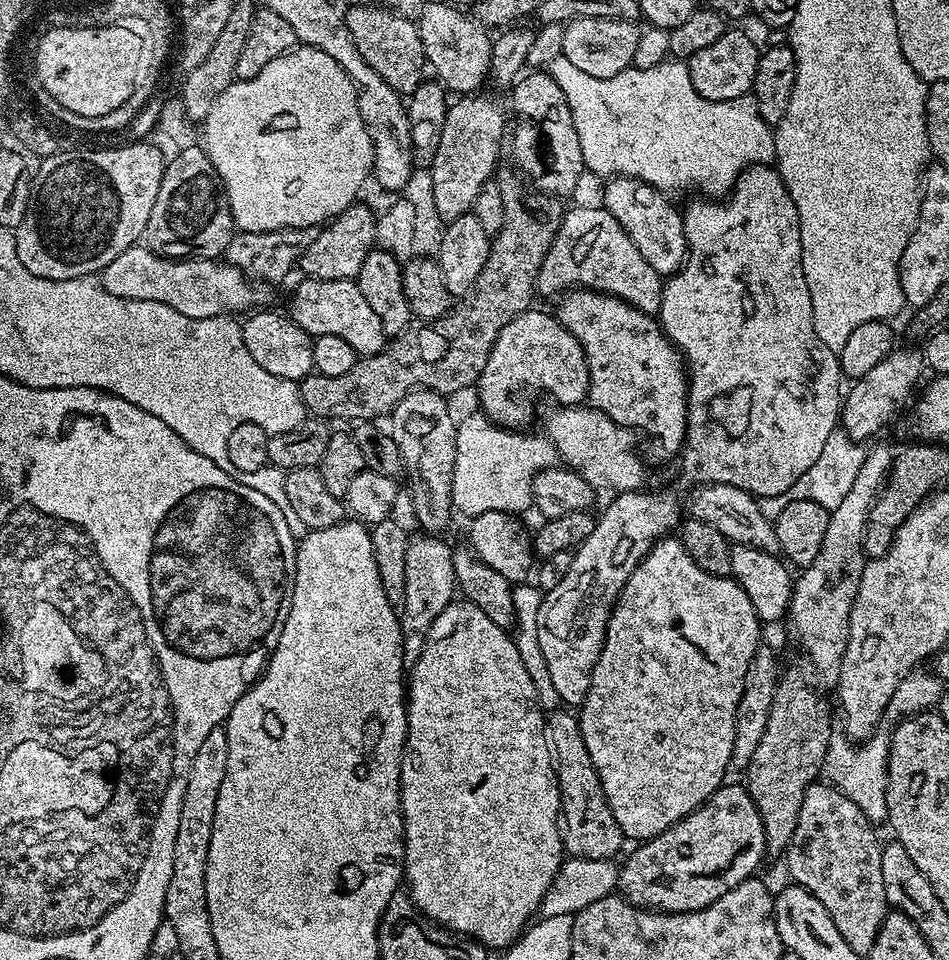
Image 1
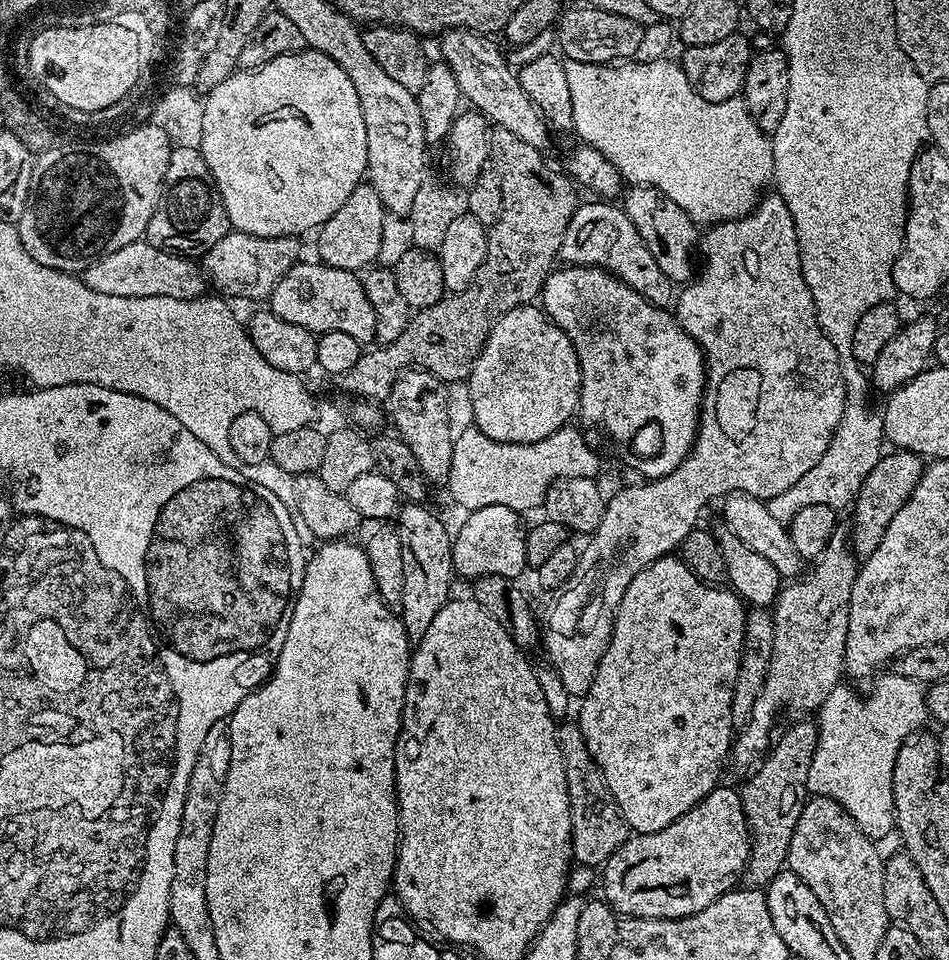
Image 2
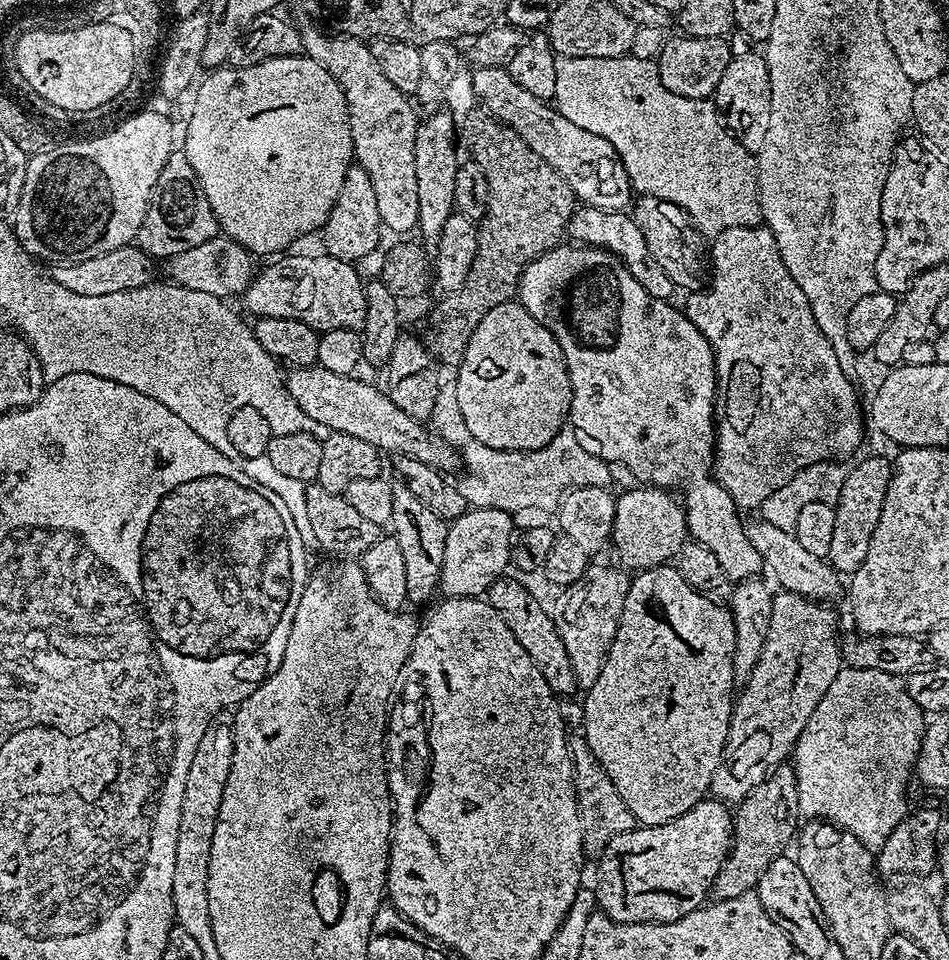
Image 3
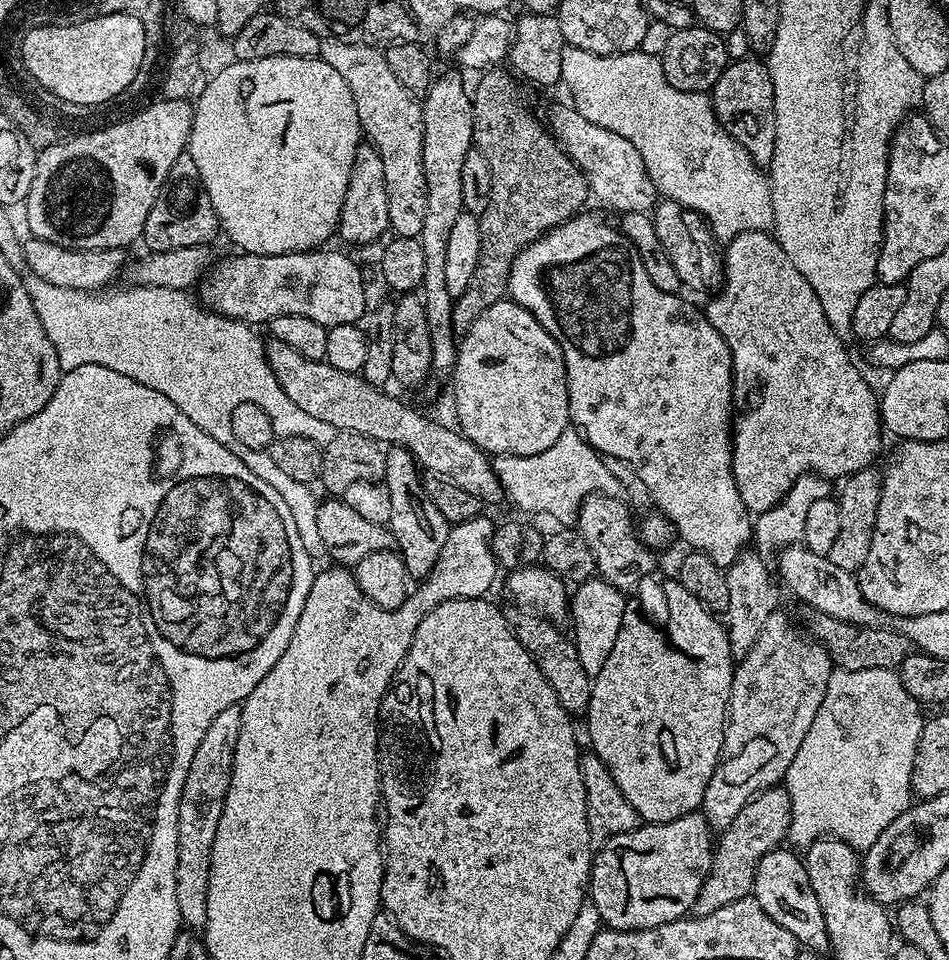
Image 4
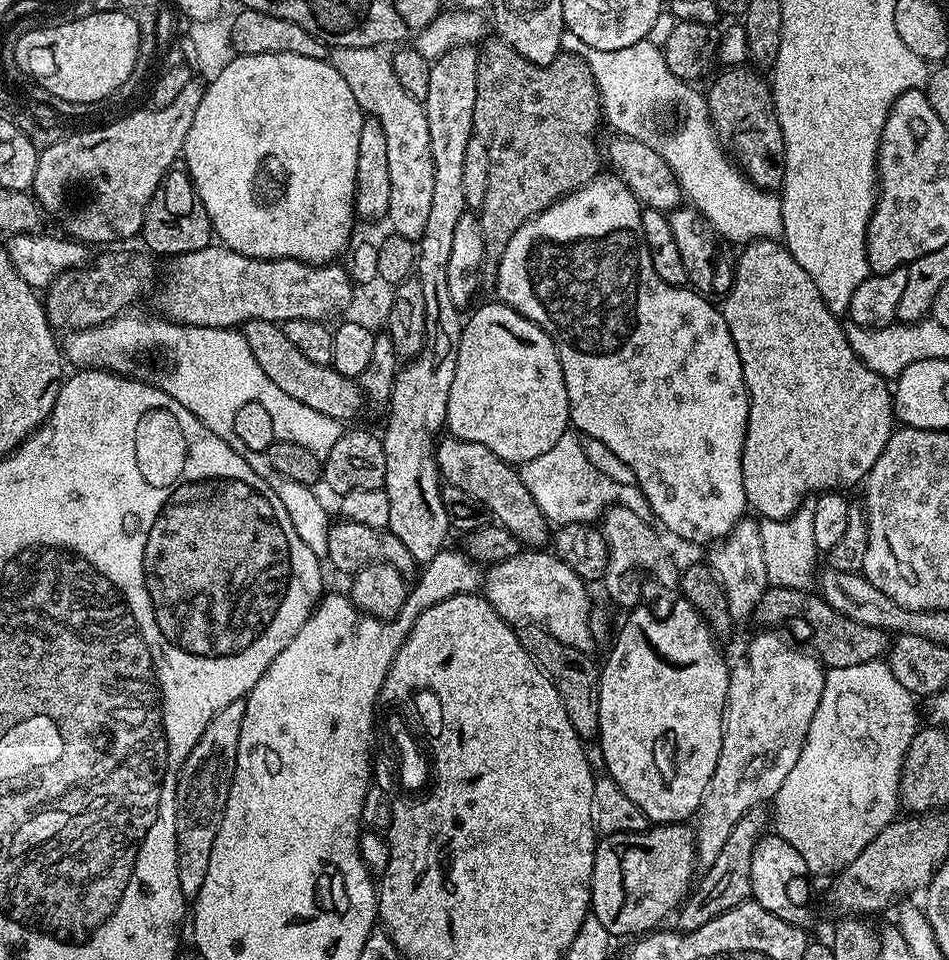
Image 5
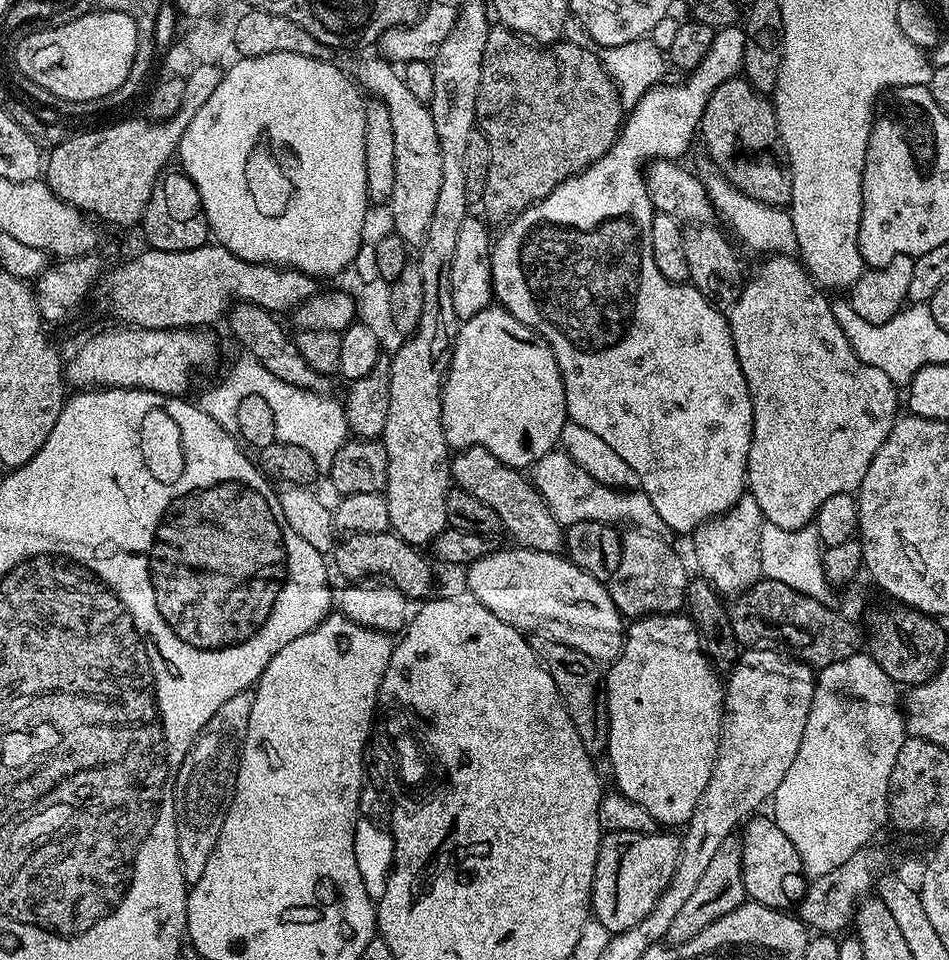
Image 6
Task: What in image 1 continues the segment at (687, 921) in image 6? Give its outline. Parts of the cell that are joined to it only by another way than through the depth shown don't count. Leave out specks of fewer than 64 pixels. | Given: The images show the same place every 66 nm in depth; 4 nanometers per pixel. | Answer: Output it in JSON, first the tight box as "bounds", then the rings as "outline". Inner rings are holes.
{"bounds":[746,675,834,857],"outline":[[[785,675],[783,679],[779,681],[776,685],[776,693],[774,694],[774,702],[772,703],[772,708],[768,711],[768,721],[766,722],[766,734],[762,738],[762,742],[758,742],[758,746],[754,750],[752,755],[752,763],[748,765],[746,769],[746,775],[748,775],[748,780],[746,779],[746,787],[750,798],[754,800],[754,806],[758,806],[758,814],[762,818],[764,823],[764,838],[766,841],[766,852],[769,857],[776,856],[779,854],[787,853],[788,843],[792,840],[792,835],[794,830],[798,826],[798,810],[802,810],[802,798],[806,794],[808,785],[813,783],[821,775],[824,759],[828,753],[828,747],[830,742],[834,738],[834,732],[832,732],[832,712],[834,716],[834,708],[827,704],[814,689],[808,684],[803,684],[800,680],[795,680],[794,677]]]}

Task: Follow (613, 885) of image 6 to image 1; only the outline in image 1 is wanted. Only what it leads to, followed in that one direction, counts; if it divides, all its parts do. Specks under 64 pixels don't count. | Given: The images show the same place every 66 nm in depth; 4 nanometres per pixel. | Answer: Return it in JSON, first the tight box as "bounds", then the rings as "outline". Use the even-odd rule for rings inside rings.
{"bounds":[619,782,766,912],"outline":[[[725,782],[706,803],[693,810],[685,820],[680,820],[654,838],[637,843],[633,848],[636,849],[625,858],[624,864],[622,860],[619,865],[619,895],[637,908],[658,912],[697,912],[718,902],[722,894],[734,890],[734,886],[755,873],[752,871],[759,866],[760,859],[765,859],[766,856],[764,823],[747,787],[743,783]]]}

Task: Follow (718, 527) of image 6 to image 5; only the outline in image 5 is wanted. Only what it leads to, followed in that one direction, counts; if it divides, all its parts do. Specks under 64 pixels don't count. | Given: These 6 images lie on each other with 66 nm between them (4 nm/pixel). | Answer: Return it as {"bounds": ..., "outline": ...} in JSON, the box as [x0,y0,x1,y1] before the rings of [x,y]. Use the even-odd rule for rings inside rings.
{"bounds":[706,518,770,622],"outline":[[[751,518],[739,520],[732,533],[719,541],[711,549],[713,552],[706,557],[708,567],[724,587],[728,609],[733,621],[736,622],[746,619],[747,616],[751,617],[755,613],[760,599],[770,587],[765,559],[762,558],[762,535],[759,533],[759,528],[760,525],[756,520],[752,521]]]}

